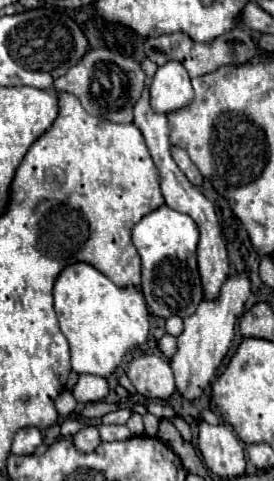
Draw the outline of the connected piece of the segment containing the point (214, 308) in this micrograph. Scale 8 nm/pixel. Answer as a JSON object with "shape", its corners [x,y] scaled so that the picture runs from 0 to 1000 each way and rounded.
{"shape":[[[880,565],[865,574],[843,574],[814,595],[792,620],[741,624],[704,657],[675,665],[675,686],[646,703],[646,736],[624,744],[624,765],[639,778],[646,811],[682,827],[704,832],[734,823],[741,807],[770,794],[785,782],[807,748],[843,723],[850,711],[850,682],[872,657],[894,644],[894,628],[916,611],[916,582],[909,565]]]}

